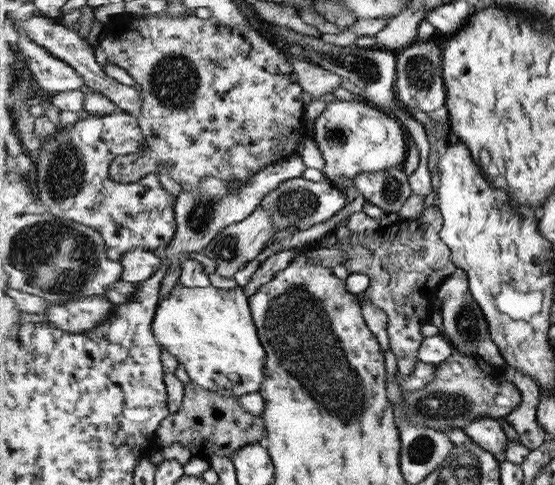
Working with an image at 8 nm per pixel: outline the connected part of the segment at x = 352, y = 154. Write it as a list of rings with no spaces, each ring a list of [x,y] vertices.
[[[335,100],[326,104],[321,115],[313,122],[313,129],[309,135],[316,141],[323,154],[325,165],[322,172],[325,181],[338,185],[342,176],[354,179],[358,174],[366,171],[380,171],[392,166],[401,166],[407,159],[407,143],[404,138],[404,126],[392,114],[375,107],[367,101]]]

